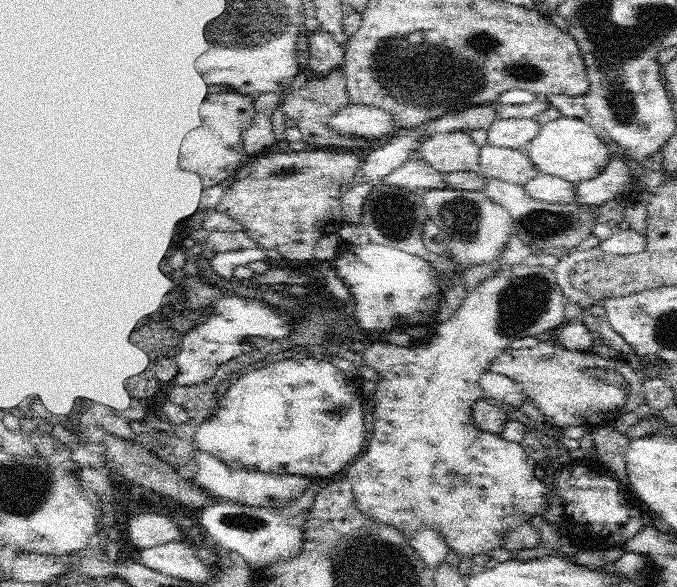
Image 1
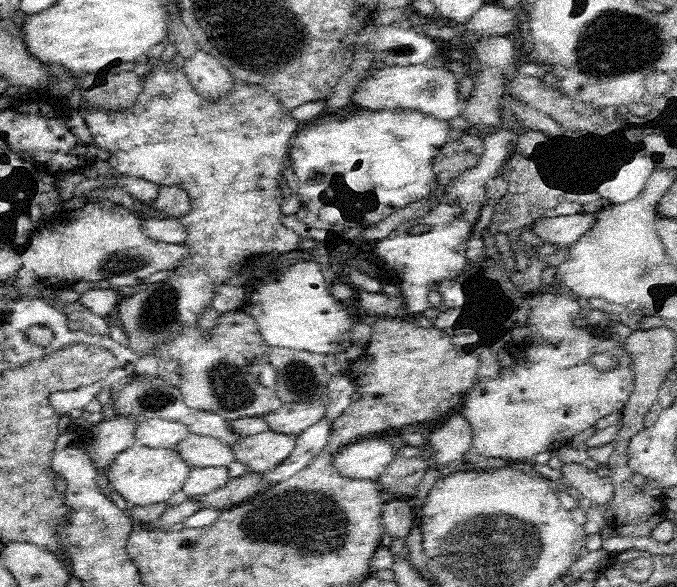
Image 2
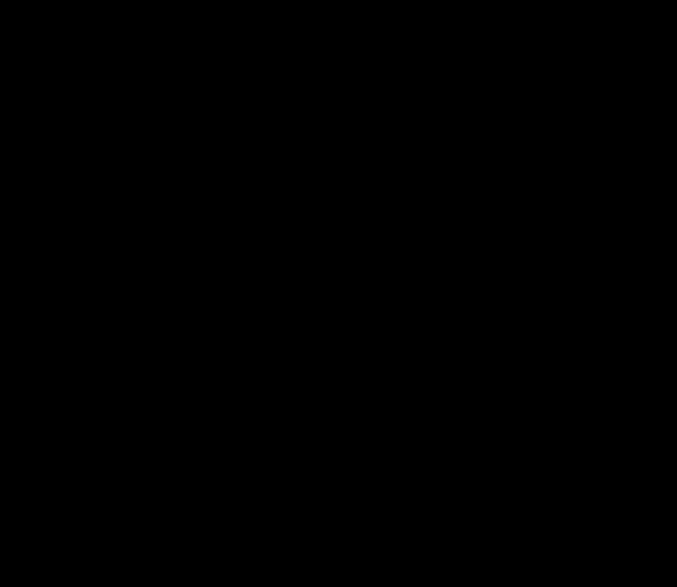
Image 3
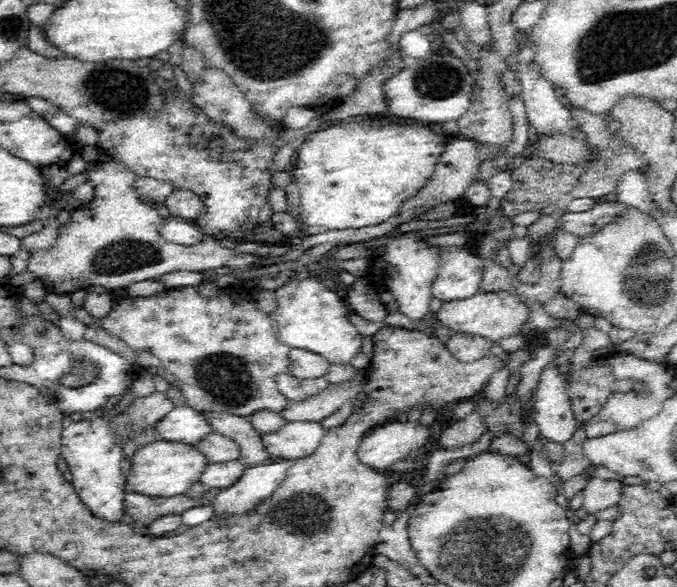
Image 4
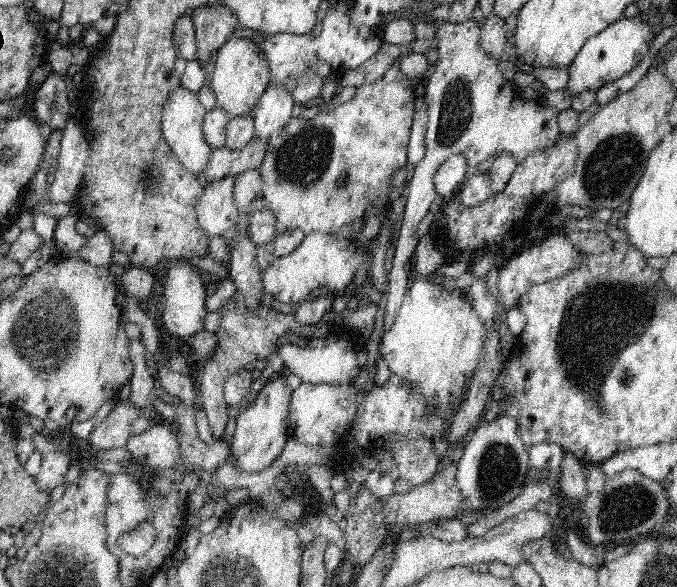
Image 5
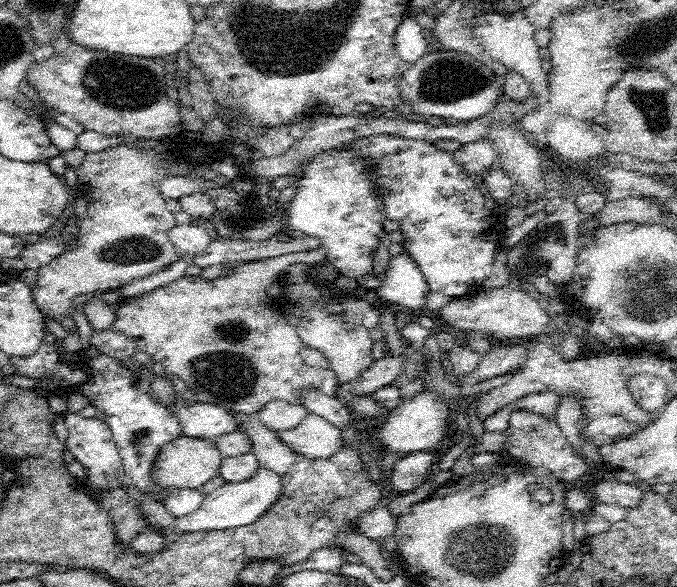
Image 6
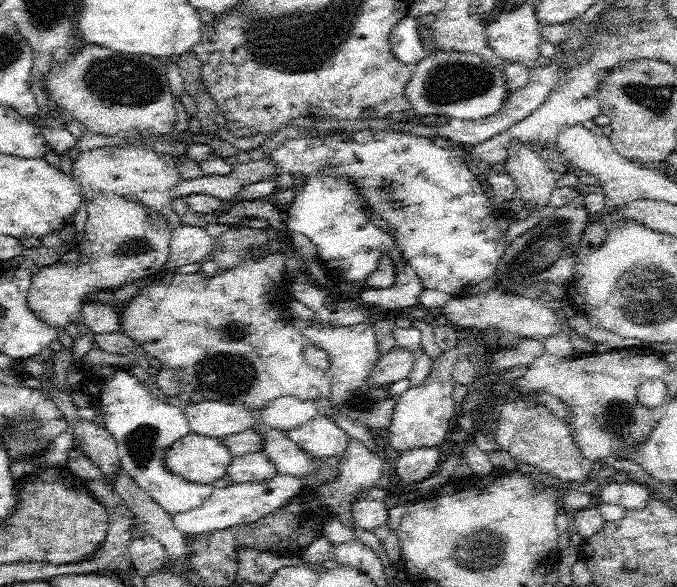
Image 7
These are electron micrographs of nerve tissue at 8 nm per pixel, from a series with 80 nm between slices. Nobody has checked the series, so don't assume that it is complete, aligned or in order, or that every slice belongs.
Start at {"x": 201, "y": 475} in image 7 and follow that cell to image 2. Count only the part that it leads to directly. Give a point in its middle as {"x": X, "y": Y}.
{"x": 144, "y": 477}

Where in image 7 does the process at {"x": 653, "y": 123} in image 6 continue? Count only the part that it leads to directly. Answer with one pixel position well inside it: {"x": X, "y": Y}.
{"x": 646, "y": 102}

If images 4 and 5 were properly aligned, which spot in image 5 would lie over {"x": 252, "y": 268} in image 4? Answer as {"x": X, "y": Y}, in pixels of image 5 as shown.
{"x": 394, "y": 223}

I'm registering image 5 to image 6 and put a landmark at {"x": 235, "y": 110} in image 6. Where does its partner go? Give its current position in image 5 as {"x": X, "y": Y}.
{"x": 547, "y": 266}

